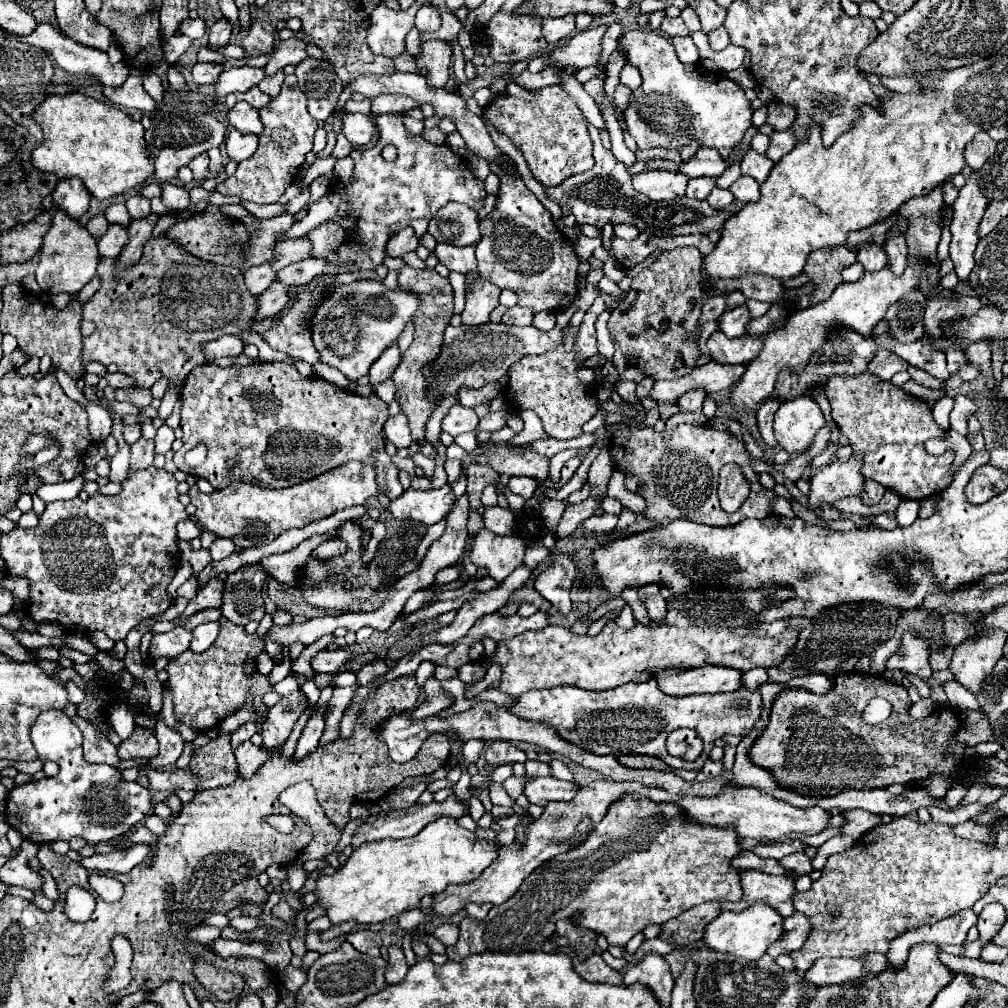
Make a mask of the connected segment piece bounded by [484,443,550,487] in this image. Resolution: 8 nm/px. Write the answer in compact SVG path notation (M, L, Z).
M502 443L494 449L488 449L484 453L492 455L490 467L494 467L494 471L504 473L504 475L516 475L516 477L532 477L540 487L544 483L550 481L548 477L548 465L550 465L550 457L542 457L534 451L524 453L524 455L516 455L516 451L510 453L508 445Z

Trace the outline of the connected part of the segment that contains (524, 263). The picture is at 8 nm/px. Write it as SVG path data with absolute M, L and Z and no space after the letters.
M490 163L490 171L500 177L500 191L496 207L480 221L482 239L476 245L478 273L500 289L516 291L518 305L530 307L534 313L570 307L578 295L576 281L580 265L570 239L556 229L548 209L524 185L524 181L514 181L504 175L496 163Z

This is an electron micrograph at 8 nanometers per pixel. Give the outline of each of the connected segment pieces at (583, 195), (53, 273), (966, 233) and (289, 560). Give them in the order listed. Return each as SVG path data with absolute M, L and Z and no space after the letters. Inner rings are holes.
M590 125L590 133L592 133L592 141L594 141L596 165L586 173L572 175L568 179L564 179L556 187L542 185L544 193L554 203L558 203L560 207L564 207L564 205L570 207L572 215L576 217L576 221L580 225L588 223L588 225L594 225L594 227L604 227L604 223L614 223L614 225L628 223L628 225L638 227L642 233L666 237L666 235L710 233L712 229L720 229L726 223L726 219L730 219L730 213L716 211L706 201L698 201L698 199L680 197L680 199L672 199L668 203L656 203L656 201L648 199L644 193L640 193L632 187L634 175L628 173L626 165L620 163L612 155L612 151L602 147L600 131L594 125Z
M52 205L52 227L48 235L44 237L42 243L42 255L40 255L40 265L36 269L36 281L40 289L48 295L58 295L58 293L68 293L76 295L86 283L92 281L98 265L98 247L94 237L80 227L76 219L70 219L62 209Z
M972 171L966 185L960 189L958 199L952 205L952 241L950 259L956 267L958 279L966 281L974 267L974 249L978 245L978 225L988 207L988 199L980 187L980 171Z
M331 529L326 535L316 535L304 543L300 543L296 549L288 551L288 553L280 553L280 555L270 555L266 559L260 561L260 565L266 569L268 575L276 577L282 583L294 585L298 581L298 569L302 569L306 565L306 559L310 557L310 551L316 549L318 543L322 543L324 539L332 537L336 533L336 529Z

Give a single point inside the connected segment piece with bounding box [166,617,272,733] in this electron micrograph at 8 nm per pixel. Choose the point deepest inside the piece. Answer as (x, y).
(207, 687)

